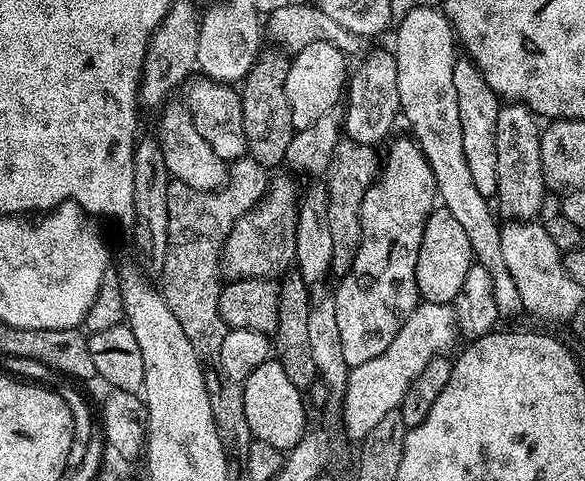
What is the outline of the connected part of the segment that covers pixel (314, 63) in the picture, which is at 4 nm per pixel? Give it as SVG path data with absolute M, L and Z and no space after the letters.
M308 44L294 51L289 64L289 76L285 76L285 96L289 96L289 112L293 112L293 128L304 130L309 124L321 120L340 105L348 85L348 59L333 44Z

